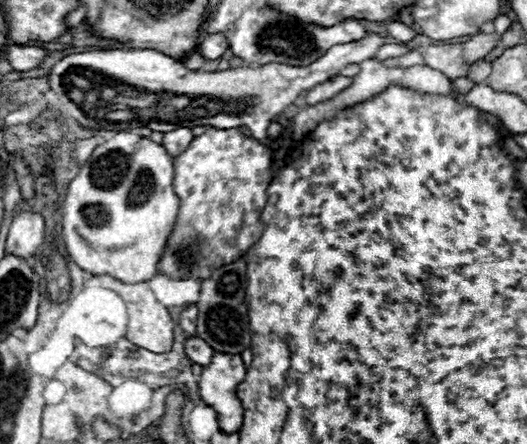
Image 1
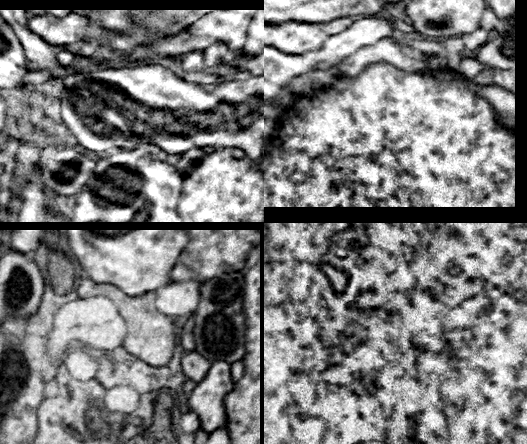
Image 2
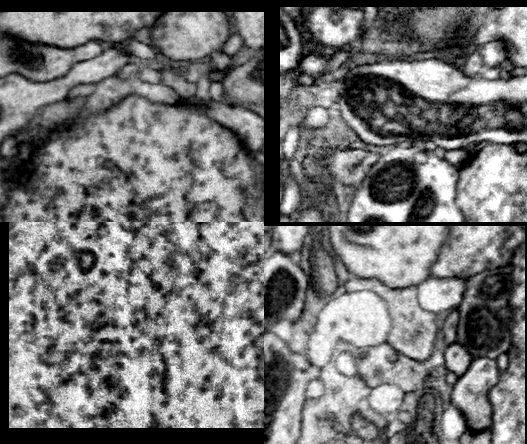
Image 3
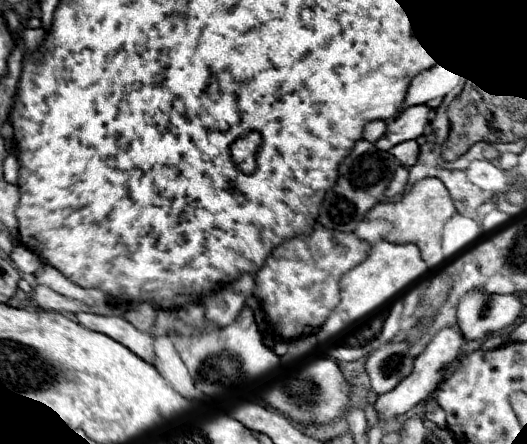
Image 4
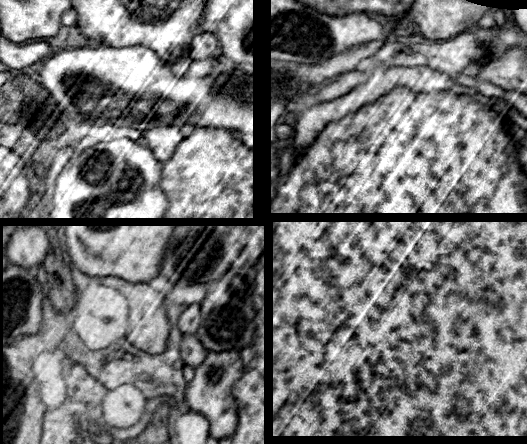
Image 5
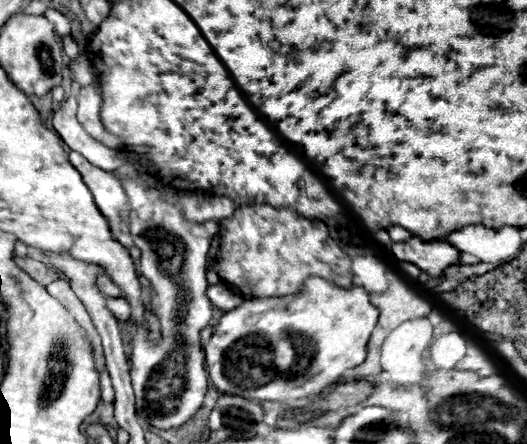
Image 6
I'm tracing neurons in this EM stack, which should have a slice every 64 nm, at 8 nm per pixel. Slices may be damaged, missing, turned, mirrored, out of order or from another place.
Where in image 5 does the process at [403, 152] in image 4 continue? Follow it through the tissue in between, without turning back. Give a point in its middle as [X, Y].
[191, 349]

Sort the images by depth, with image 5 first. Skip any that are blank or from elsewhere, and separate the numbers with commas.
5, 1, 3, 2, 6, 4

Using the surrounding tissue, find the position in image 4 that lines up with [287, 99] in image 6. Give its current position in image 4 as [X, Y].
[192, 111]

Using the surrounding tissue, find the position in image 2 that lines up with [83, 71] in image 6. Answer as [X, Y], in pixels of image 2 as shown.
[425, 55]

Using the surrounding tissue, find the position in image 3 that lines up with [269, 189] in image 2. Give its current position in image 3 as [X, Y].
[18, 217]

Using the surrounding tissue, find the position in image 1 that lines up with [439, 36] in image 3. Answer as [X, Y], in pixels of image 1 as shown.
[159, 27]

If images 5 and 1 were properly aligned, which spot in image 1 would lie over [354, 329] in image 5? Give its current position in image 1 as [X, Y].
[345, 346]

